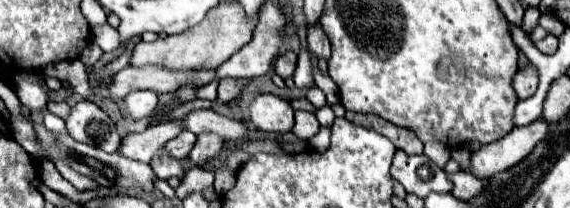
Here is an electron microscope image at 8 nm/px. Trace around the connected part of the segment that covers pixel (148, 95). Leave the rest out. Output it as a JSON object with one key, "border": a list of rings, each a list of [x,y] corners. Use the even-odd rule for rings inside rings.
{"border":[[[134,91],[134,93],[124,97],[124,111],[132,119],[138,121],[138,119],[148,117],[154,111],[156,103],[158,103],[156,93],[152,93],[152,91]]]}

